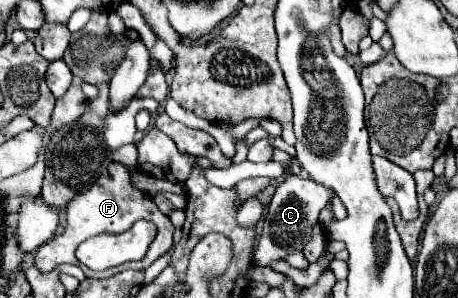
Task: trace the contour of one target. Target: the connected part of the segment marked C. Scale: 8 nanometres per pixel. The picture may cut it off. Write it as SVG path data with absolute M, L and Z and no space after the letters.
M288 175L286 181L278 185L270 201L270 211L264 217L262 235L258 237L258 243L254 247L254 265L266 267L274 259L284 259L288 251L300 251L310 237L310 229L314 227L314 223L318 223L320 211L332 201L332 197L334 191L330 191L330 187L320 185L312 179Z

